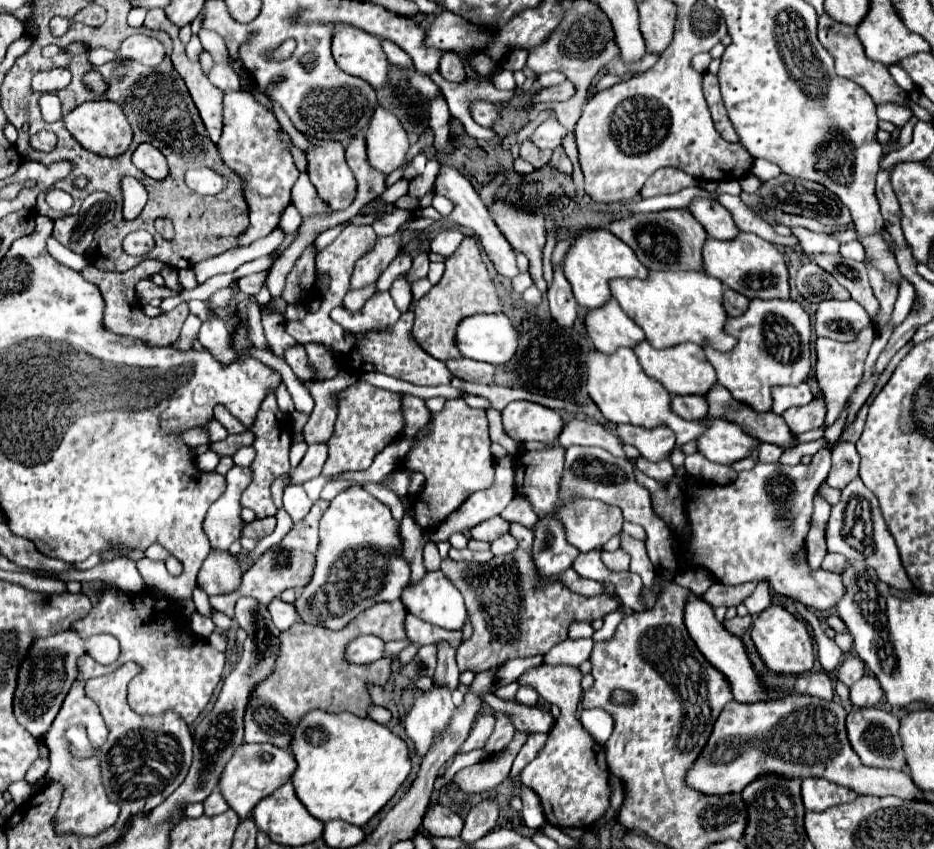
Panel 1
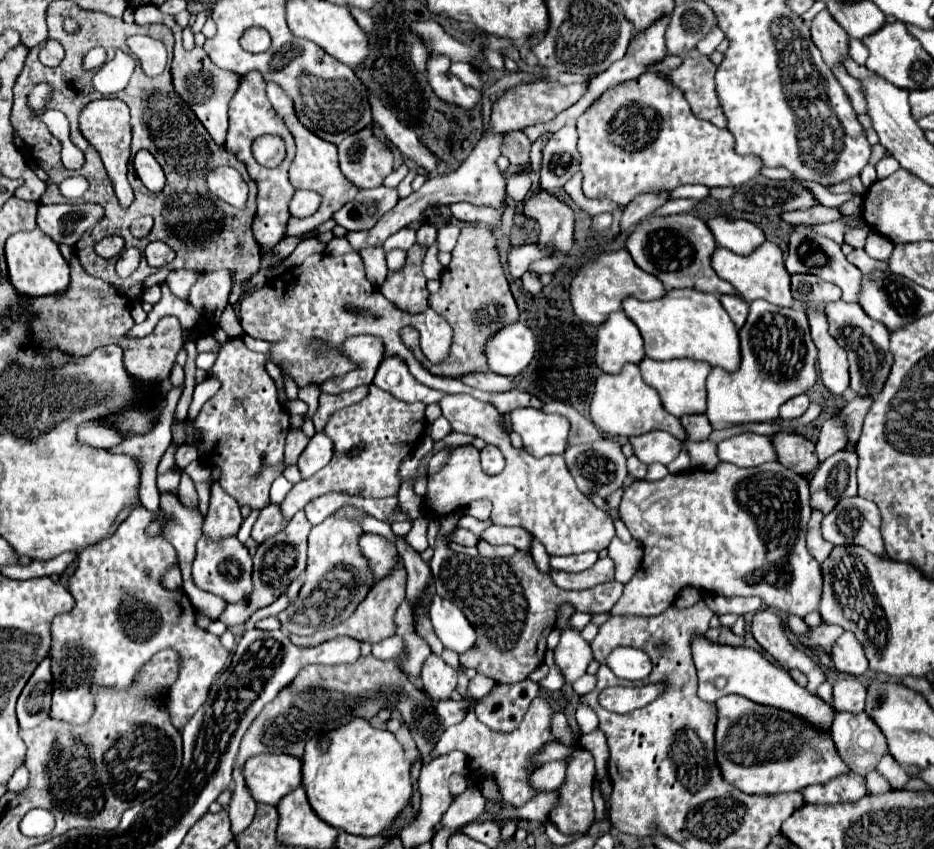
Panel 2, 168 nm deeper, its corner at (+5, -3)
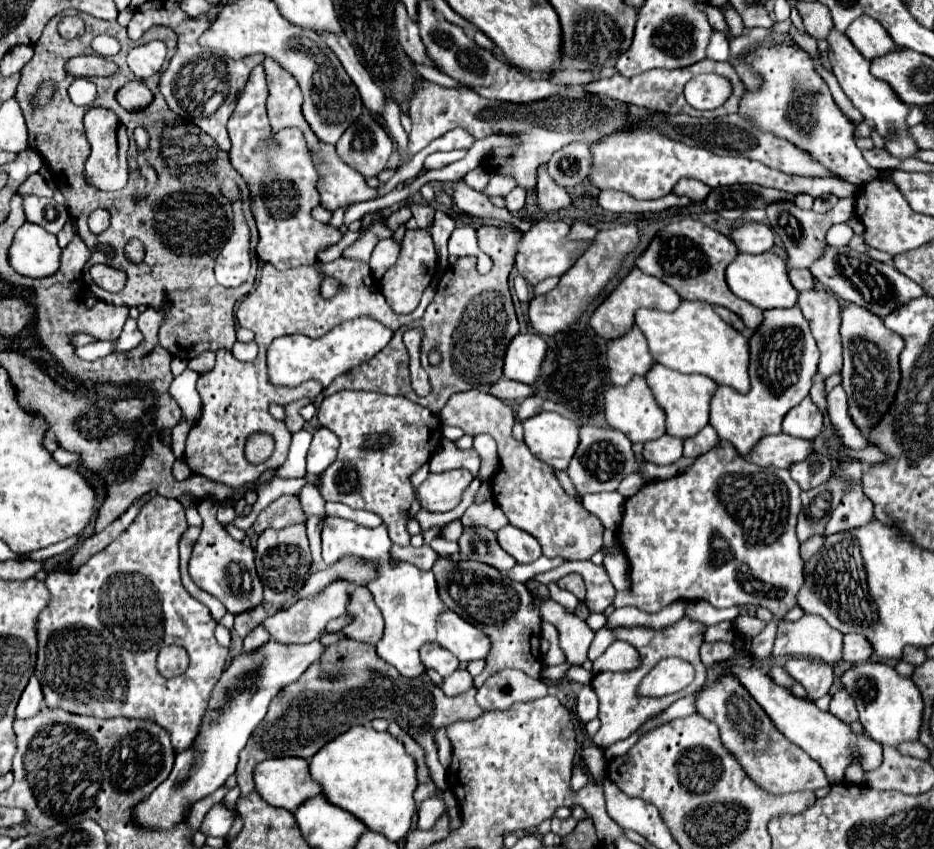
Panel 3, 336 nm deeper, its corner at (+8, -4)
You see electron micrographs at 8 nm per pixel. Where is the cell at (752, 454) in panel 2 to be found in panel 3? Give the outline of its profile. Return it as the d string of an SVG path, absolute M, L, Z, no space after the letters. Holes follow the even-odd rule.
M779 433L779 435L763 437L747 455L741 455L741 457L761 467L785 467L787 469L791 463L805 459L811 451L813 451L811 441L791 437L787 433Z

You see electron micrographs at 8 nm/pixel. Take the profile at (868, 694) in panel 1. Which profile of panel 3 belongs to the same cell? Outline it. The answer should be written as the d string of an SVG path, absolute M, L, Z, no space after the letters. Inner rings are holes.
M839 689L839 691L831 697L831 707L829 707L829 711L831 711L837 719L841 719L841 721L845 721L845 723L853 723L853 721L859 719L857 709L855 709L855 699L847 693L847 689Z

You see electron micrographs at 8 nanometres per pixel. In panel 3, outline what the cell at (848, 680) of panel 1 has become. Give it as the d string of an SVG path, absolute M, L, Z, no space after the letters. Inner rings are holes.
M845 635L843 637L843 661L849 661L853 665L857 663L867 663L871 659L871 647L861 639L861 635Z

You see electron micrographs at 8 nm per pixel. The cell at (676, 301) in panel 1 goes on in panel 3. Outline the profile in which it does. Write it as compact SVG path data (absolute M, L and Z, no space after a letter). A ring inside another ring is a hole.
M681 301L681 305L671 313L655 309L639 309L635 313L635 325L643 331L649 345L649 353L657 363L681 373L707 375L715 383L735 387L741 393L749 391L747 339L739 331L729 327L713 311L709 303Z

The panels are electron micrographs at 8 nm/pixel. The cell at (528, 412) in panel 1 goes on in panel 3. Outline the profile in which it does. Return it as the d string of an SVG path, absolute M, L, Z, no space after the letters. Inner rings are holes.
M541 411L521 421L521 425L525 429L523 441L537 459L555 469L567 469L579 443L579 427L571 419L565 419L559 413Z

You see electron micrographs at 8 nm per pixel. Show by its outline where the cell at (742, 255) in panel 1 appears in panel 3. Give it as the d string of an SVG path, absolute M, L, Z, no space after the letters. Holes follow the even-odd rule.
M771 251L761 253L761 255L745 255L745 253L739 253L733 259L733 263L729 263L725 275L727 275L729 289L737 297L753 303L759 309L793 307L797 303L797 291L789 283L787 269L785 269L785 261L781 257L777 257L775 253L771 253Z

